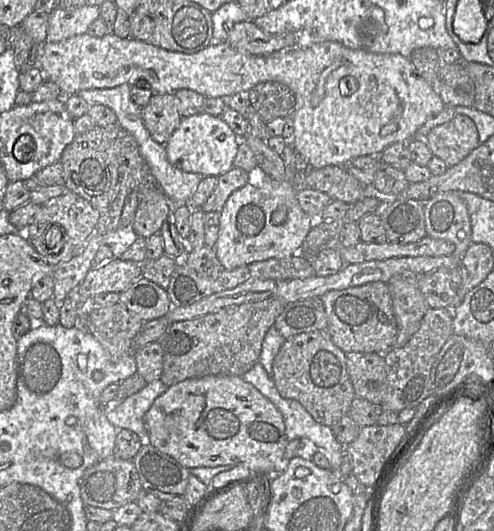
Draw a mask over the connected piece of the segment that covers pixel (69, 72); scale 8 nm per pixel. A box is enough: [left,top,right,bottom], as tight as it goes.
[38,33,445,169]

